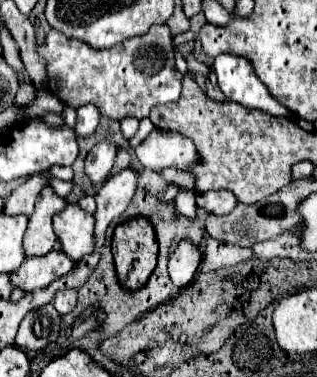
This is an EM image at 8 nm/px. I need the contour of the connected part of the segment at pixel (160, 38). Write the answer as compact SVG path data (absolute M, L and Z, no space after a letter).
M165 24L105 50L93 50L81 40L51 30L37 50L45 58L47 92L53 92L69 108L93 102L101 116L115 122L123 122L129 116L141 120L149 116L153 106L175 102L181 94L181 74L173 58L173 36Z

